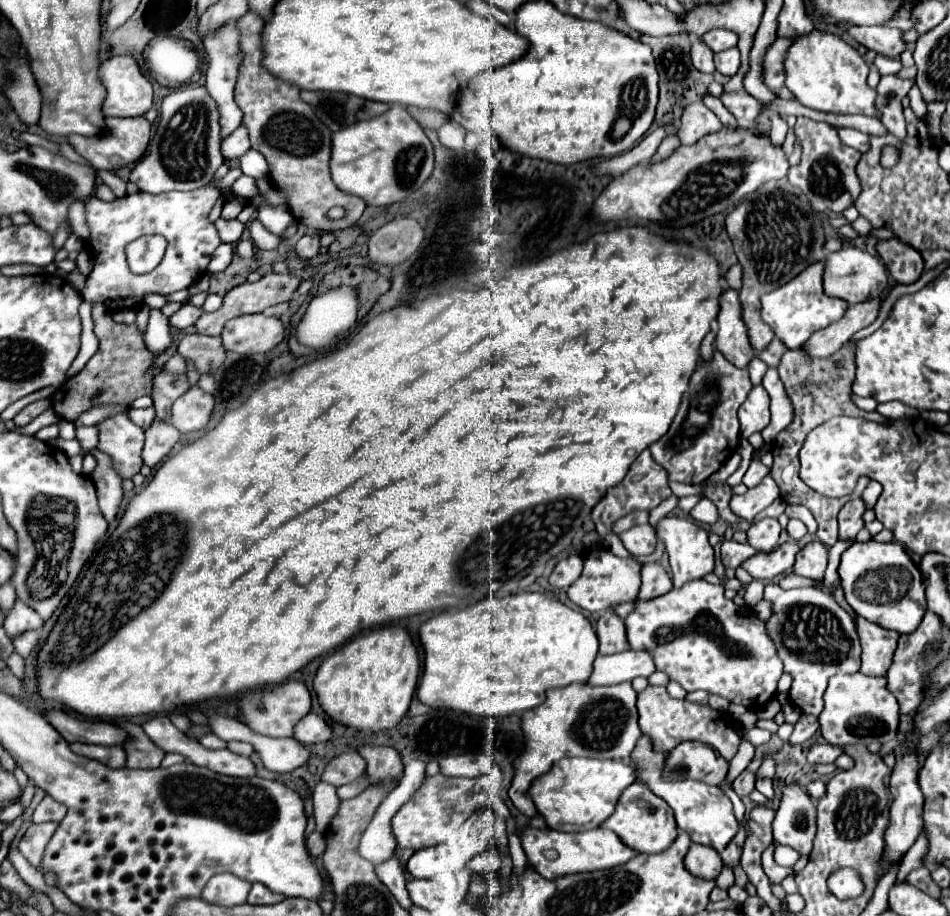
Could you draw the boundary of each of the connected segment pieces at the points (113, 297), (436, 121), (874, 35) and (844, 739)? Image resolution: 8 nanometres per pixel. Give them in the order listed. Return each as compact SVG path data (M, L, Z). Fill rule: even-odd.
M224 162L210 184L196 188L192 192L166 192L166 194L132 194L124 198L116 198L114 202L104 202L96 196L88 198L86 204L86 224L90 228L90 238L84 240L84 246L90 250L94 258L94 268L88 274L88 284L84 288L84 300L102 300L110 302L110 308L134 308L142 304L142 296L148 292L172 294L176 290L184 290L194 284L206 270L212 252L220 244L218 232L214 224L208 222L208 214L216 200L220 198L220 190L216 182L230 170L228 162ZM146 234L162 234L168 240L166 254L158 268L150 274L136 276L126 270L124 246Z
M408 108L408 110L424 128L432 128L432 130L438 130L448 120L448 116L438 110L424 110L424 108Z
M852 26L848 28L848 34L862 46L884 54L884 56L898 56L906 50L906 44L902 42L902 32L898 28L886 28L886 26Z
M862 672L856 674L842 674L842 676L834 676L828 682L828 688L824 692L824 710L818 716L820 720L820 730L822 736L836 746L846 746L846 744L870 744L870 738L876 738L880 744L888 744L896 738L898 734L898 722L900 722L900 714L898 714L898 700L896 696L892 696L888 692L886 686L886 678L878 678L878 676L864 676Z

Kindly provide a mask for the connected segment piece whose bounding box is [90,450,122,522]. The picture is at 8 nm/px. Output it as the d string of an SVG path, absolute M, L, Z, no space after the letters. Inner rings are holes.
M92 450L92 456L98 460L98 466L90 478L96 484L100 512L104 514L104 518L108 522L112 522L116 518L120 502L122 502L122 480L120 480L120 476L116 476L116 472L112 472L108 456L104 456L98 450Z

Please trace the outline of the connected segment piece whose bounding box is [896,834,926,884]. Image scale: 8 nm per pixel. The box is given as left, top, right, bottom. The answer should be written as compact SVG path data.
M920 834L918 840L916 840L916 844L902 858L902 864L900 864L900 870L898 870L898 876L896 876L896 884L902 884L912 870L920 868L920 856L924 856L924 848L926 848L924 834Z

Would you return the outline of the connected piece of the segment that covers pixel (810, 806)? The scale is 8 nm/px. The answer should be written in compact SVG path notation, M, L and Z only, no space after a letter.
M784 786L784 796L774 818L774 842L810 856L816 834L816 802L804 792L802 786Z

